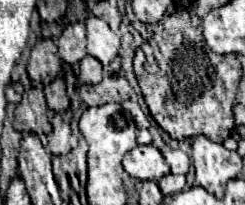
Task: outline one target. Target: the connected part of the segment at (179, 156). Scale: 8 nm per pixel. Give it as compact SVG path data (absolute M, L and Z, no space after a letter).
M162 147L160 151L164 153L164 159L170 163L172 173L174 173L174 167L176 167L176 165L180 165L180 167L178 167L180 171L186 169L186 173L188 173L188 167L190 167L190 157L188 157L188 153L184 153L184 151L174 151L174 149L168 149L168 147Z

